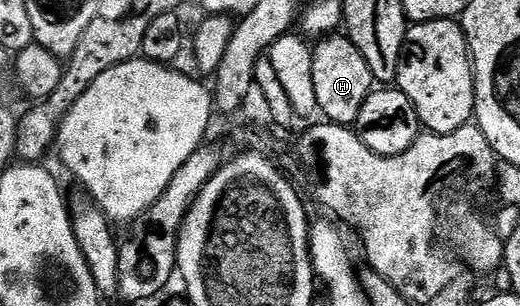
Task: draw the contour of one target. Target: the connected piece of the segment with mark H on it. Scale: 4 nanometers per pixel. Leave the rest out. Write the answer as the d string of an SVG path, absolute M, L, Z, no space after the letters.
M329 35L319 38L311 46L313 59L314 90L317 96L317 110L325 113L333 125L355 126L358 111L368 94L374 88L372 72L366 67L362 51L346 35Z

